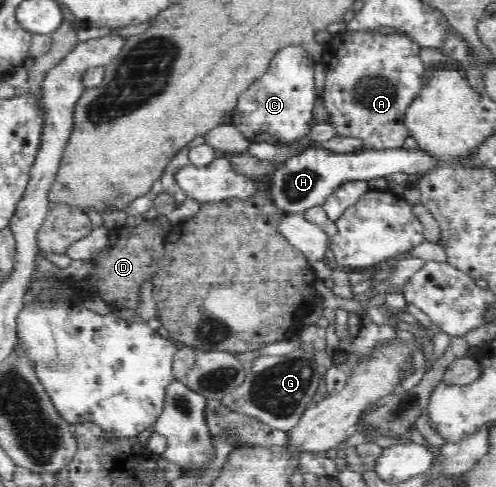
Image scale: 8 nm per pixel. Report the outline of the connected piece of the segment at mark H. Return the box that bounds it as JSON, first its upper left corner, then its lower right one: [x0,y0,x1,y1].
[267,145,438,214]

